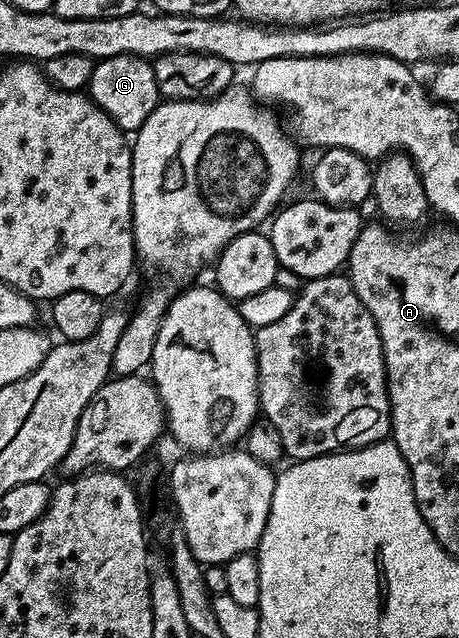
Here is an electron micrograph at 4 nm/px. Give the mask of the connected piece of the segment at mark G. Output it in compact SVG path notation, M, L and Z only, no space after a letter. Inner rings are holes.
M119 55L99 60L93 66L86 91L125 133L139 131L146 117L150 117L150 113L162 99L152 63L139 55Z

